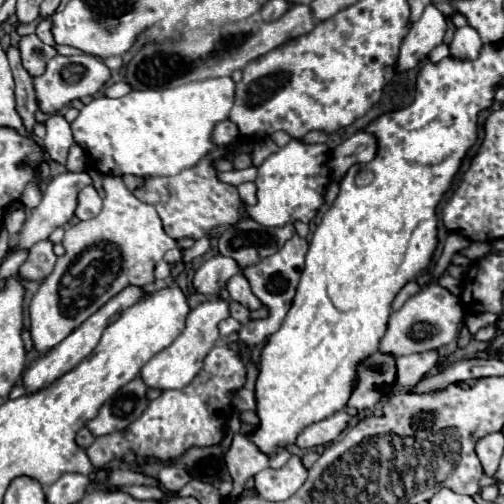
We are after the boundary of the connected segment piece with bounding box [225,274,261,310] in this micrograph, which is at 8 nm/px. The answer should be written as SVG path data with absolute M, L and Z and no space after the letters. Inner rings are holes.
M241 274L231 276L227 280L225 288L229 292L229 298L235 300L235 302L239 302L239 304L243 304L245 308L249 308L249 310L259 310L261 308L261 302L253 296L253 292L251 292L249 282L245 280L245 276L241 276Z

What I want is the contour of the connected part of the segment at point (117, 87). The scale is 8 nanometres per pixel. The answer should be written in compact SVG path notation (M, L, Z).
M115 82L115 84L111 84L109 88L107 88L107 96L109 98L117 98L117 96L125 96L125 94L129 94L131 92L131 86L127 84L127 82Z

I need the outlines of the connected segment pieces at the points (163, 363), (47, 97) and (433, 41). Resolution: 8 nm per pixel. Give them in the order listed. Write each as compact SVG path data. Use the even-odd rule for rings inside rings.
M211 298L203 304L199 304L197 308L191 310L191 314L187 316L187 326L185 330L175 338L175 342L171 346L167 346L165 350L157 352L139 372L141 380L145 382L145 386L149 388L157 388L157 390L179 390L185 388L201 370L203 358L207 356L207 352L213 348L213 344L219 338L219 330L217 324L229 316L229 304L225 300L219 298Z
M55 56L55 58L49 60L47 72L33 80L35 92L37 92L37 102L39 102L43 112L53 114L53 112L61 110L63 106L67 106L71 100L77 100L77 98L81 100L85 96L95 94L109 80L109 76L111 76L109 68L101 60L97 60L95 56ZM71 64L81 64L83 74L73 74L69 70Z
M429 4L423 16L413 24L411 32L405 36L397 60L397 70L415 68L435 46L443 42L445 36L445 16L433 4Z

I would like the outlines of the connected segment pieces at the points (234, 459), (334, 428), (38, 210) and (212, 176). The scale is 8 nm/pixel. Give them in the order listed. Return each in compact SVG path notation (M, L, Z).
M235 434L231 448L225 452L225 464L233 478L233 490L229 496L235 500L245 490L247 480L269 466L269 456L263 454L247 436Z
M339 410L333 416L303 428L303 432L297 436L295 444L299 448L313 448L319 444L329 444L347 428L347 422L349 422L349 414L345 410Z
M63 172L59 176L55 176L43 190L43 198L39 202L39 206L35 206L33 210L27 212L27 218L23 222L23 228L19 230L19 236L17 240L9 246L7 252L15 252L15 250L27 250L31 248L33 244L41 242L41 240L47 240L49 234L59 228L59 226L65 226L73 214L75 214L75 206L77 206L77 192L83 188L83 186L89 186L91 184L91 178L87 172Z
M221 146L221 148L217 148L217 152L211 152L209 156L205 156L205 160L201 160L201 164L187 168L187 170L179 172L177 176L147 178L145 186L135 190L135 196L139 200L145 200L147 204L155 206L155 210L159 212L159 216L163 220L165 232L173 240L179 240L179 238L199 240L205 234L221 236L221 232L225 232L225 228L239 222L239 218L245 210L245 204L239 198L235 186L223 184L217 180L217 172L211 166L211 160L223 158L223 154L227 154L227 150Z

